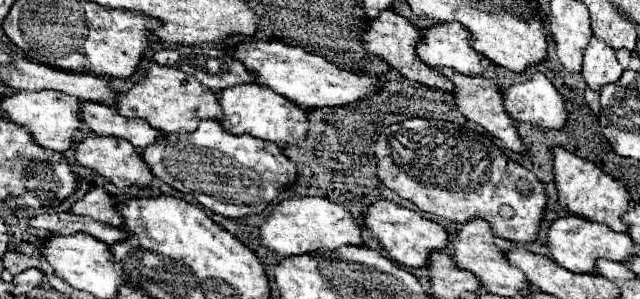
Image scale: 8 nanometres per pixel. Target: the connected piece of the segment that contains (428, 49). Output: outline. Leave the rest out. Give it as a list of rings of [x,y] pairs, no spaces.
[[[457,21],[423,29],[415,51],[429,67],[451,67],[463,75],[479,75],[483,71],[483,57],[469,45],[469,33]]]

